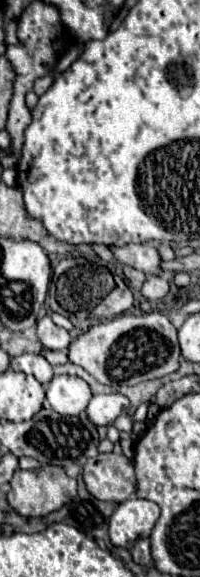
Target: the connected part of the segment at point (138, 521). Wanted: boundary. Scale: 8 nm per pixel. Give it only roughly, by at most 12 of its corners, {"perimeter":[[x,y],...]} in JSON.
{"perimeter":[[137,496],[121,502],[109,522],[113,546],[147,538],[159,506]]}

